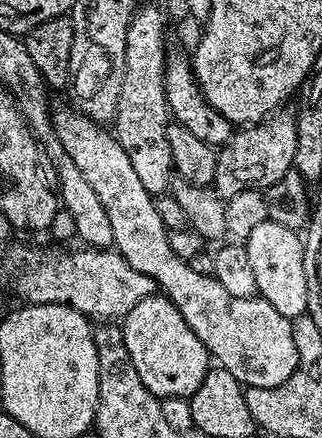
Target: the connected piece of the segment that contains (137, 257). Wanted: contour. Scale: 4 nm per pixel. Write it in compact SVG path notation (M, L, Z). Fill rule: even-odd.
M69 105L62 106L53 111L52 114L52 133L58 137L60 144L64 148L64 152L68 152L68 156L72 156L72 164L76 164L76 168L80 168L84 172L84 180L88 180L88 185L94 189L96 196L100 196L100 204L104 204L104 212L108 212L108 221L112 224L112 236L114 237L113 249L117 250L120 256L124 256L124 260L128 260L128 264L132 264L132 268L136 268L136 272L144 272L144 276L152 276L155 287L166 297L176 309L180 312L180 316L184 316L184 320L192 328L192 332L196 332L196 336L206 346L206 350L210 353L211 359L217 365L223 366L228 372L232 372L232 376L236 376L236 380L241 382L246 388L276 388L280 384L284 384L284 380L288 380L288 376L292 376L292 372L296 372L298 367L298 353L296 352L296 340L292 340L292 321L291 319L280 316L280 312L276 312L276 308L272 308L272 304L268 304L268 300L260 297L241 298L240 296L231 296L217 280L214 275L200 275L193 269L189 261L180 256L176 256L176 252L172 252L172 247L168 245L168 231L166 226L160 220L160 212L156 212L154 207L154 198L146 191L144 184L140 184L136 172L132 169L132 163L129 162L128 156L124 152L124 148L120 148L120 144L114 138L113 133L105 125L93 122L88 116L84 116L78 110L71 108Z

